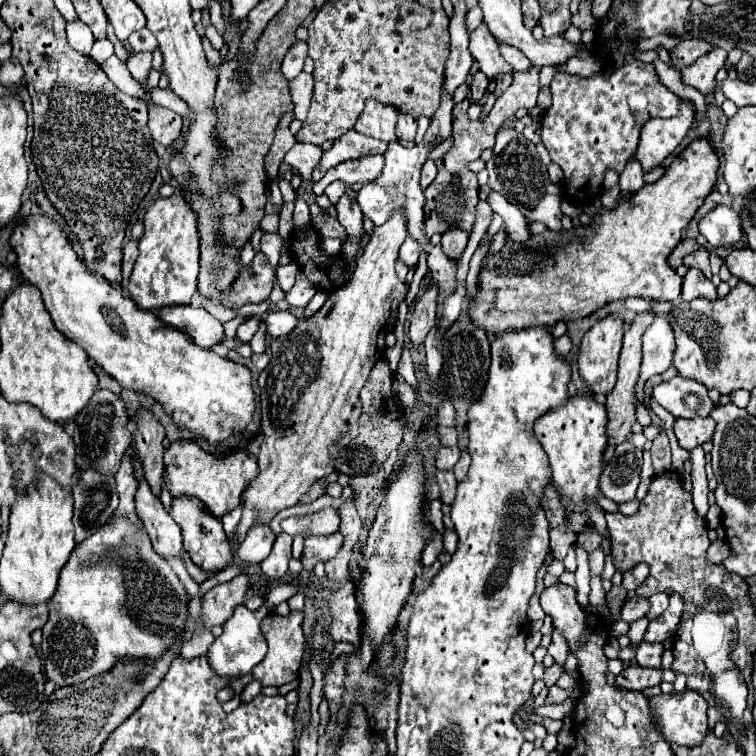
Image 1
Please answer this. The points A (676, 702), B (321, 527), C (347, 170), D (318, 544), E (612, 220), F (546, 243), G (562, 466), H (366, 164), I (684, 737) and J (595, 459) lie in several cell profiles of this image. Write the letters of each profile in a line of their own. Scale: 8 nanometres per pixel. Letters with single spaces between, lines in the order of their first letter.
A I
B
C H
D
E F
G J

